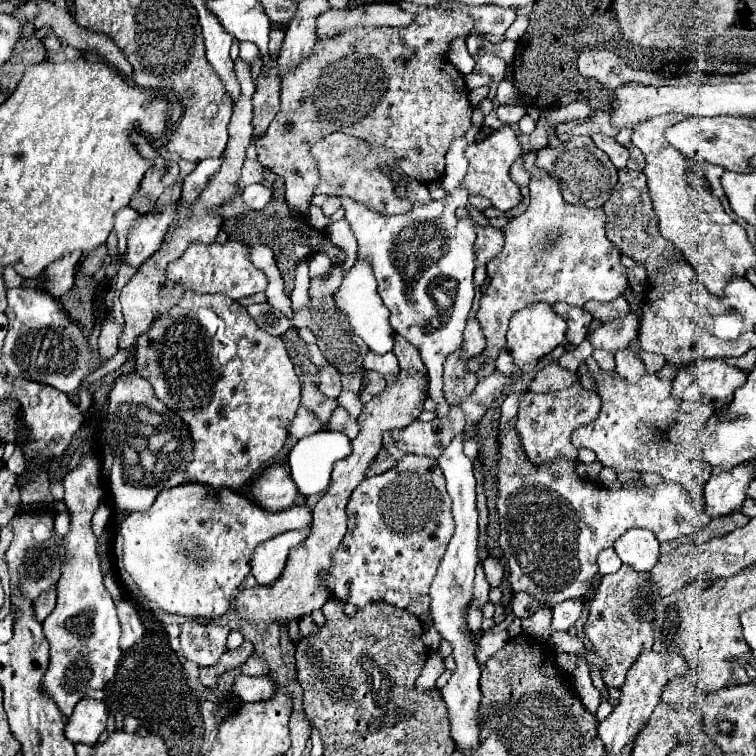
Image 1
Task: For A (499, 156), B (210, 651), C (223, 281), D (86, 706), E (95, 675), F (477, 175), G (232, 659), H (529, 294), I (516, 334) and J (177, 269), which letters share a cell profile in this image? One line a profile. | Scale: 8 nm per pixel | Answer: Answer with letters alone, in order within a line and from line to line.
A F
B
C J
D
E
G
H
I

